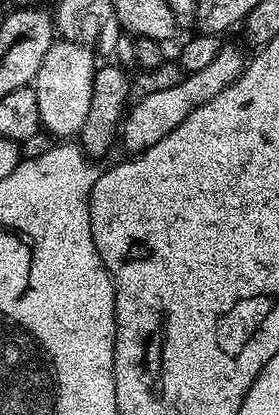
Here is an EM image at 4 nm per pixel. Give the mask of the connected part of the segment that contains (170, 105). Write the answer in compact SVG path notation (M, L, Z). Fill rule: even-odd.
M224 42L220 46L217 57L213 57L213 62L206 69L193 71L184 74L183 79L173 89L164 89L161 93L149 93L149 97L134 100L133 106L126 112L125 118L121 124L121 147L127 150L127 153L138 153L157 145L161 137L169 137L189 113L196 111L201 105L213 101L217 93L221 93L237 77L241 77L245 66L245 55L235 43Z

